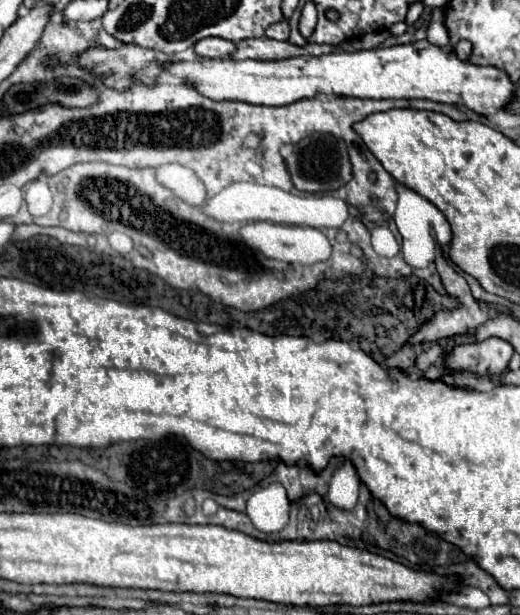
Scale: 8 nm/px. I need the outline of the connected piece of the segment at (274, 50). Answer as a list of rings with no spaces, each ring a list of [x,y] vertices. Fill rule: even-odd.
[[[259,37],[259,39],[243,39],[237,43],[237,51],[233,51],[233,55],[229,55],[231,59],[289,59],[289,57],[301,57],[301,55],[323,55],[323,53],[331,53],[337,49],[351,49],[349,43],[339,43],[339,45],[305,45],[305,47],[297,47],[289,41],[275,41],[269,37]]]

